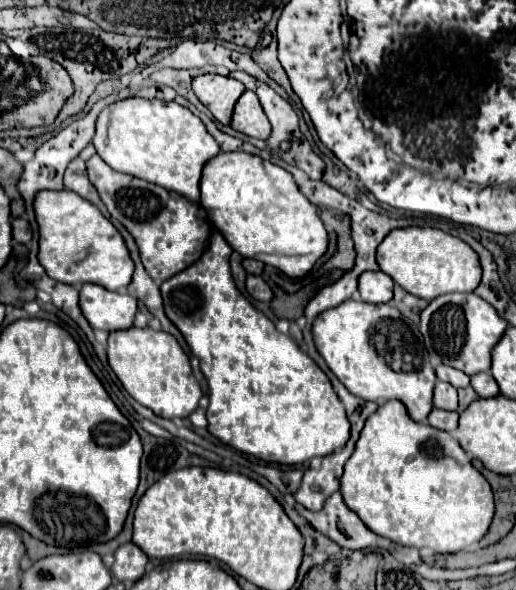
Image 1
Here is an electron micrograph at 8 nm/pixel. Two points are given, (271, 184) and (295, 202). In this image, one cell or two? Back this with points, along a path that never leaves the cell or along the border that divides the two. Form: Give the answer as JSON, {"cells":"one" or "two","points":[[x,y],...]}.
{"cells":"one","points":[[272,199]]}

